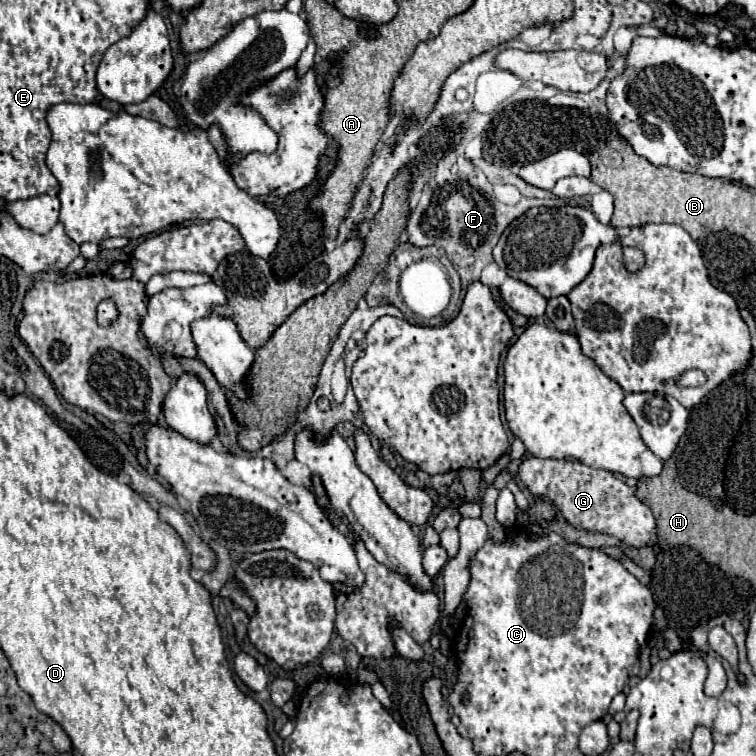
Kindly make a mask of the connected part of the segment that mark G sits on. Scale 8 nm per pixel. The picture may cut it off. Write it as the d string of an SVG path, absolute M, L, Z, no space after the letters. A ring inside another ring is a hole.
M530 457L520 465L518 479L532 491L532 495L550 499L562 517L576 527L614 535L628 547L644 547L656 533L656 519L652 511L610 471L592 469L580 461Z

